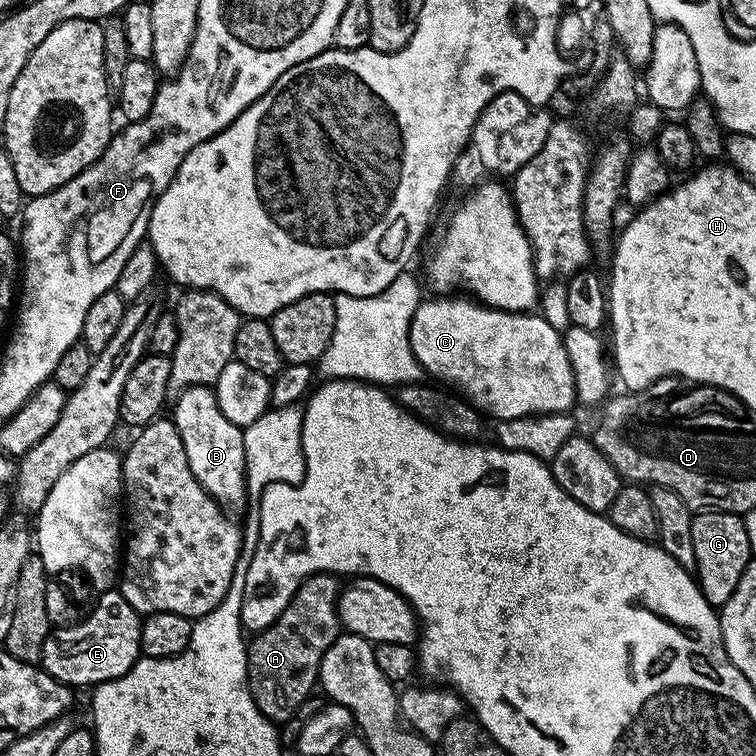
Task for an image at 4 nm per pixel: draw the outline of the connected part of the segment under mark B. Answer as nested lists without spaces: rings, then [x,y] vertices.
[[[209,385],[194,386],[175,397],[176,416],[174,423],[180,432],[182,446],[186,450],[186,462],[190,462],[190,470],[194,478],[198,478],[201,486],[217,500],[221,506],[240,504],[246,500],[246,481],[244,478],[244,429],[239,428],[222,410],[216,401],[215,391]]]

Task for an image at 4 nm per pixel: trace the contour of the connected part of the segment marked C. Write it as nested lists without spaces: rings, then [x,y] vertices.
[[[448,294],[435,298],[437,300],[425,299],[417,306],[410,326],[410,346],[427,375],[429,372],[437,376],[442,383],[449,384],[444,385],[449,389],[457,388],[452,390],[481,413],[492,411],[496,420],[546,412],[568,412],[571,404],[577,403],[575,374],[563,335],[550,326],[543,316],[528,312],[503,312],[500,308],[490,308],[471,299],[452,300],[456,298]]]

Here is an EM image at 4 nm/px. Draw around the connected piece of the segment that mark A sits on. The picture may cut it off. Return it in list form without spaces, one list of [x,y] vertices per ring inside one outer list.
[[[315,572],[298,586],[294,598],[269,628],[255,633],[247,645],[248,689],[267,720],[288,720],[303,700],[313,695],[320,679],[322,654],[341,635],[340,617],[336,614],[336,598],[342,584],[335,575]]]

